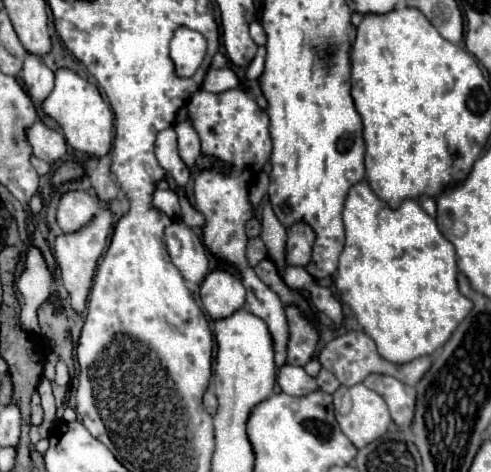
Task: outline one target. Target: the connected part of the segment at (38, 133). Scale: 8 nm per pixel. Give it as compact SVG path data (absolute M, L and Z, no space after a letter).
M40 120L34 122L28 130L26 130L26 138L28 144L34 150L34 156L46 162L56 162L66 154L66 140L60 132L50 130L48 126L44 126Z

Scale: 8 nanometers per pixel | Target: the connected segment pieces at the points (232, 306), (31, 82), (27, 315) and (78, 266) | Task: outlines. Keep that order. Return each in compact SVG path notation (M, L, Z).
M216 268L212 270L202 286L200 286L200 298L208 310L208 314L218 320L234 314L240 310L246 302L246 288L242 286L240 278L232 274L230 270Z
M26 54L24 68L22 68L22 82L26 84L26 90L34 102L44 102L46 96L54 88L54 72L42 62L40 56Z
M28 248L26 254L26 268L24 272L18 276L16 280L16 288L24 298L24 306L22 306L22 328L26 332L38 334L40 326L38 326L38 318L36 318L36 310L38 306L48 298L50 290L52 290L52 274L46 268L46 262L40 254L38 248Z
M100 208L100 212L94 216L94 220L74 232L74 234L62 234L56 238L56 244L54 244L54 258L58 262L58 272L62 276L62 282L68 290L68 300L70 300L70 306L76 310L76 312L82 312L86 308L86 298L88 298L88 292L90 292L90 284L92 284L92 276L96 272L96 264L106 248L106 242L108 242L108 234L110 234L110 226L112 226L112 214L110 210L106 208Z

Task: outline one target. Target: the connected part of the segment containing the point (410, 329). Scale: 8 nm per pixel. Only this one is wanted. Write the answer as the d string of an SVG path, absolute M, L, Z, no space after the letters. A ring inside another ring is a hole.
M366 180L354 184L344 204L346 244L340 254L336 288L344 304L352 308L358 324L376 342L380 356L394 364L406 364L420 356L430 356L446 344L458 324L472 310L472 300L458 290L458 268L454 246L442 236L436 220L430 218L416 200L404 200L398 208L390 208L380 200Z

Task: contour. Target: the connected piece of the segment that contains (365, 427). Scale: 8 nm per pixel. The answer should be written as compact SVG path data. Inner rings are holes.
M364 384L340 386L334 392L334 416L338 420L340 430L352 440L352 444L356 448L364 448L366 444L370 444L370 440L376 440L378 436L384 436L390 422L392 422L384 398L380 394L376 394L374 390L366 388Z

